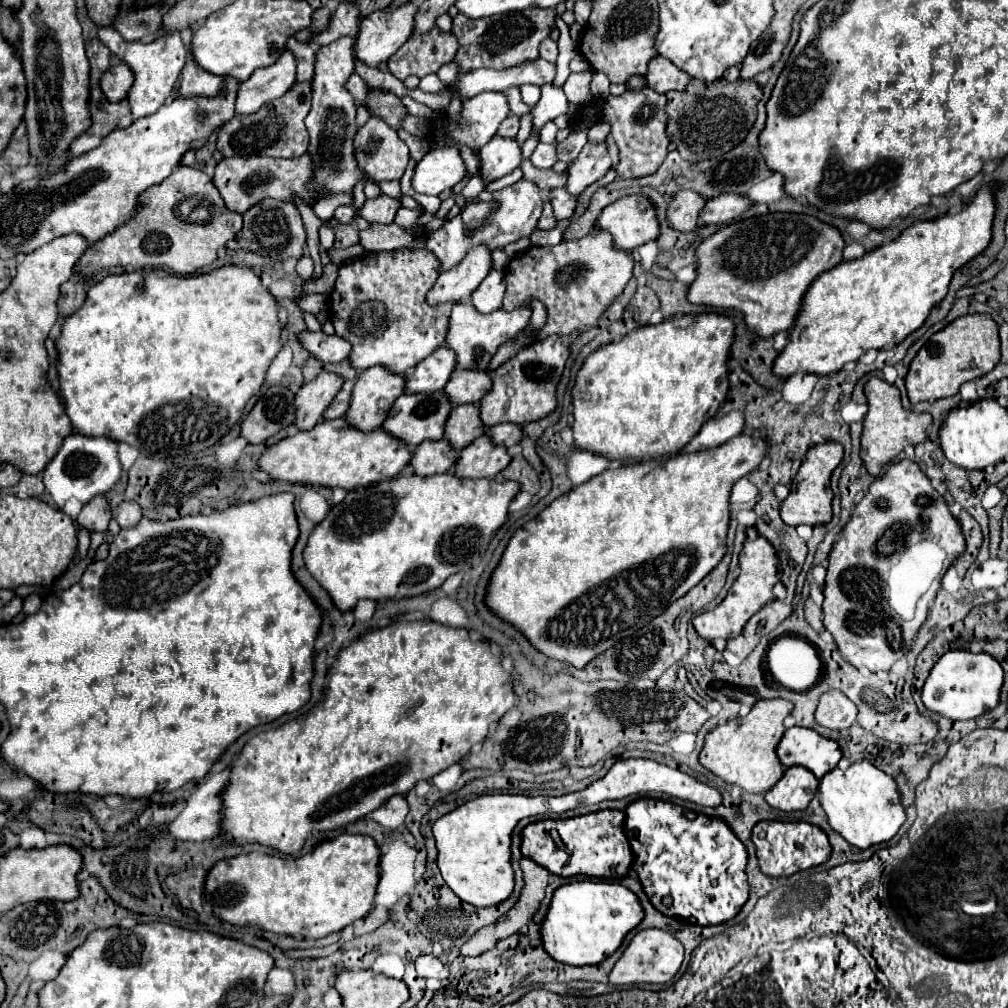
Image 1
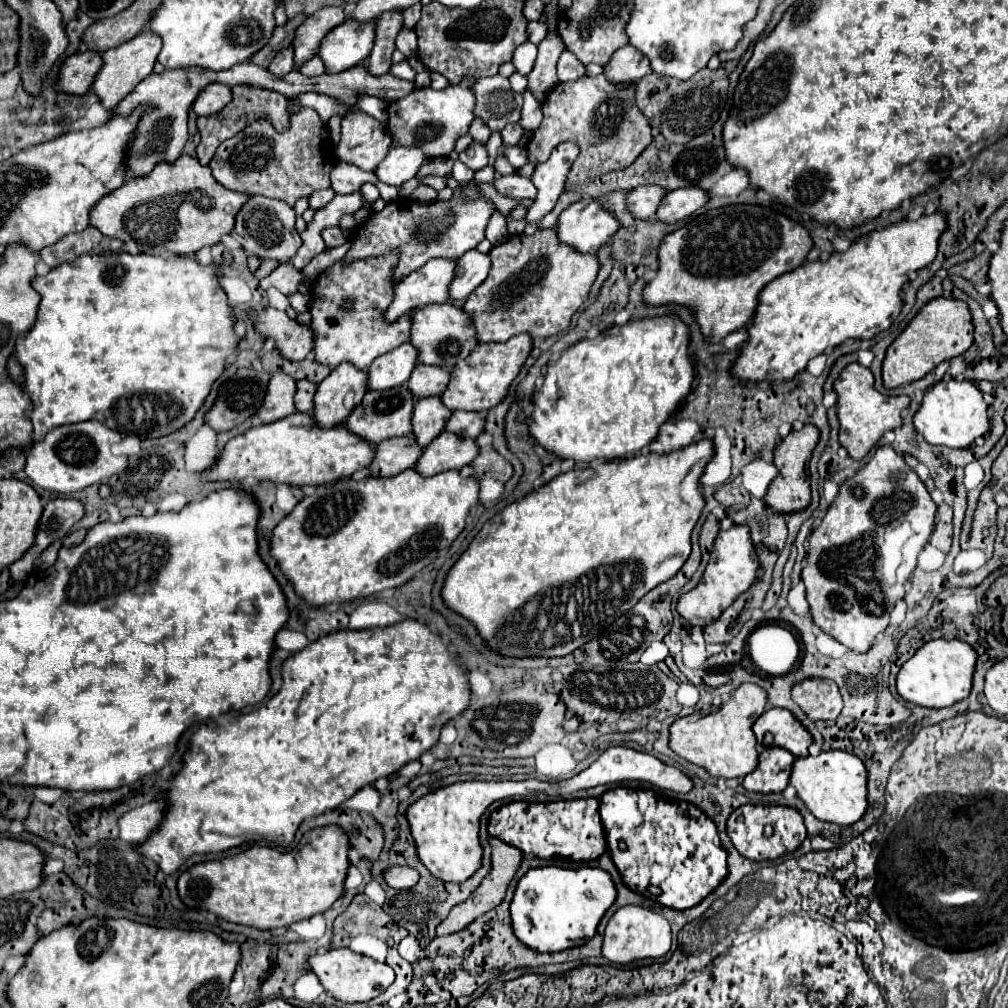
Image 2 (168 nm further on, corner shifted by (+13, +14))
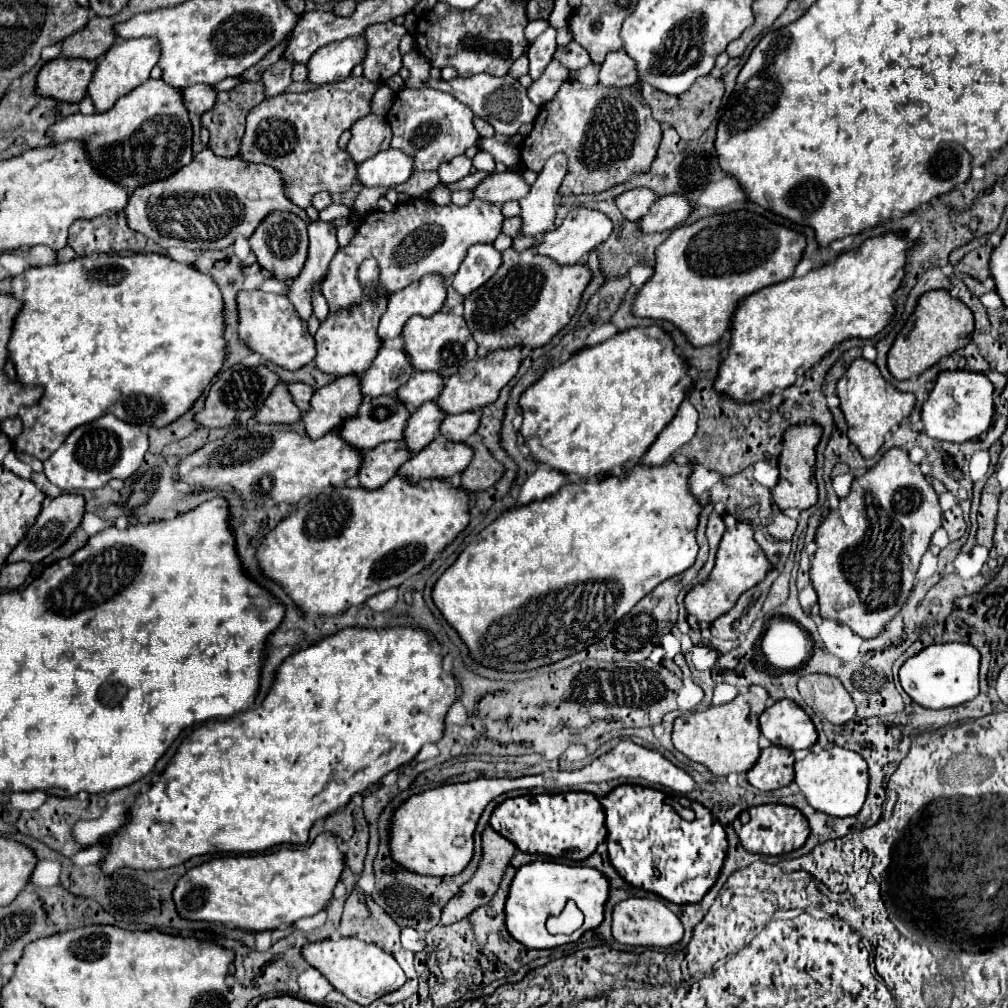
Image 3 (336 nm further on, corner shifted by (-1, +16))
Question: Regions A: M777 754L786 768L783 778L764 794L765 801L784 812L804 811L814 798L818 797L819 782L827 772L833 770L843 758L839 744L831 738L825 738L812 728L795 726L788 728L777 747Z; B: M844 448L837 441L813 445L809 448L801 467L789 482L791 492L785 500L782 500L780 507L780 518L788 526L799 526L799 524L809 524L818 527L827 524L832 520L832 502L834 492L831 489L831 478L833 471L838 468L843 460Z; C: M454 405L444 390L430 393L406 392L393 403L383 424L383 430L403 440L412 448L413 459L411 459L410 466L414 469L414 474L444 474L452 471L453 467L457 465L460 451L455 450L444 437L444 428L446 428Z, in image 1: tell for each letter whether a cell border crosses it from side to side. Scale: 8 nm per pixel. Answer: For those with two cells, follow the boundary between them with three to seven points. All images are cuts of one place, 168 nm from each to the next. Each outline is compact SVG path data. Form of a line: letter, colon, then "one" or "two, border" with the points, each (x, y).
A: two, border (786, 768), (792, 766), (805, 767), (819, 780)
B: one
C: two, border (443, 436), (441, 439), (424, 440), (413, 450)

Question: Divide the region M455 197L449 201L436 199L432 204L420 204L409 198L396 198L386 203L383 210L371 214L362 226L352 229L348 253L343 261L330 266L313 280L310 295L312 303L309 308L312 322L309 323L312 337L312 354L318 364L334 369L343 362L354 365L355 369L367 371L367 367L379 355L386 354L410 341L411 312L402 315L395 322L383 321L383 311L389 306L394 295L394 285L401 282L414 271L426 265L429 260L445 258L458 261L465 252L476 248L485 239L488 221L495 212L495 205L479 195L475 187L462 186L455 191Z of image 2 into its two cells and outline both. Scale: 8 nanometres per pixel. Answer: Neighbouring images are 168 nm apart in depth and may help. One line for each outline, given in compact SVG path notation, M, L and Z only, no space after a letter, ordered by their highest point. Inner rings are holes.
M462 186L449 201L436 199L432 204L420 204L409 198L396 198L386 203L383 210L371 214L362 226L352 229L348 253L343 263L351 264L363 258L381 257L390 252L398 253L398 262L391 271L391 282L398 284L429 260L445 258L458 261L465 252L476 248L485 239L488 221L495 212L495 205L479 195L475 187Z
M396 251L381 257L359 259L351 264L339 261L313 280L309 331L314 337L312 354L318 364L334 369L347 362L355 369L367 371L379 355L410 341L411 312L392 323L383 321L383 311L386 311L394 295L395 283L391 282L391 271L397 262Z

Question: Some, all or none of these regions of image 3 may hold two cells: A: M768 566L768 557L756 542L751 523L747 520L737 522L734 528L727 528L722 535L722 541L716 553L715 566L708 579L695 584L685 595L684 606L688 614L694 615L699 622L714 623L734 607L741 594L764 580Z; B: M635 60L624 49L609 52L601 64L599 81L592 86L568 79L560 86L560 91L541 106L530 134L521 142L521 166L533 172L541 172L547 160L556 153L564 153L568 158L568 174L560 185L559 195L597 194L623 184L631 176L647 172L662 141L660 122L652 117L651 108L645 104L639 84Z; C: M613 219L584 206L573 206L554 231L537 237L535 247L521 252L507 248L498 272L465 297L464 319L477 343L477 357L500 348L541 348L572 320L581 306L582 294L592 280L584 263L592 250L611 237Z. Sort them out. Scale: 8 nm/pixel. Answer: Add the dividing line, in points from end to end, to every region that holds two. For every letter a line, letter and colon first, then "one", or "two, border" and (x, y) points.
A: one
B: two, border (599, 81), (608, 86), (638, 84)
C: two, border (535, 247), (540, 254), (545, 254), (561, 264), (583, 262)

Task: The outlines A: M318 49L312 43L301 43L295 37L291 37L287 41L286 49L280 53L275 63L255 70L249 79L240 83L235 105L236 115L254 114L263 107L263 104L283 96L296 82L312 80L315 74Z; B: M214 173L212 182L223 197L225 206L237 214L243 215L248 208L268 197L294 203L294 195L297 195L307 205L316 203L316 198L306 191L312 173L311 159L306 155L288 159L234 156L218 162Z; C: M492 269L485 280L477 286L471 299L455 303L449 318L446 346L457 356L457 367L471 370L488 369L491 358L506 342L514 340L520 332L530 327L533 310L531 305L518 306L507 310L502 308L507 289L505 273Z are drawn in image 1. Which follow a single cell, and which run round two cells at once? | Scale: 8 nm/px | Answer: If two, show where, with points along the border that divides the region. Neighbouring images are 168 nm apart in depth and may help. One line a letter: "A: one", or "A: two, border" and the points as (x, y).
A: two, border (286, 49), (295, 58), (296, 81)
B: one
C: two, border (470, 299), (472, 304), (482, 313), (488, 313), (498, 307), (501, 308)

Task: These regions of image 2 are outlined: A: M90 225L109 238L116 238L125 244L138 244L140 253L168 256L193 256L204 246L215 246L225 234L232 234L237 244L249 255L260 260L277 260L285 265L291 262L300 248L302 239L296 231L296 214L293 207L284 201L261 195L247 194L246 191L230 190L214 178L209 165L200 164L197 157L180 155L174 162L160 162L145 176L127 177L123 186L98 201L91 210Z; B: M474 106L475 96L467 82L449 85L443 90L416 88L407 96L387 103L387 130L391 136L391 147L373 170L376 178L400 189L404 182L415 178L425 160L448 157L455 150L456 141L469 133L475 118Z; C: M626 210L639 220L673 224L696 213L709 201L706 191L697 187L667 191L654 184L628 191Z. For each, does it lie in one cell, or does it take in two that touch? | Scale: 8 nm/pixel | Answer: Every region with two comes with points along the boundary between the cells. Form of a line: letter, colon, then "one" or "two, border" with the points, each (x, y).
A: two, border (251, 195), (237, 212), (231, 233)
B: two, border (391, 147), (414, 146), (419, 148), (427, 158)
C: two, border (667, 191), (651, 215), (652, 219)

